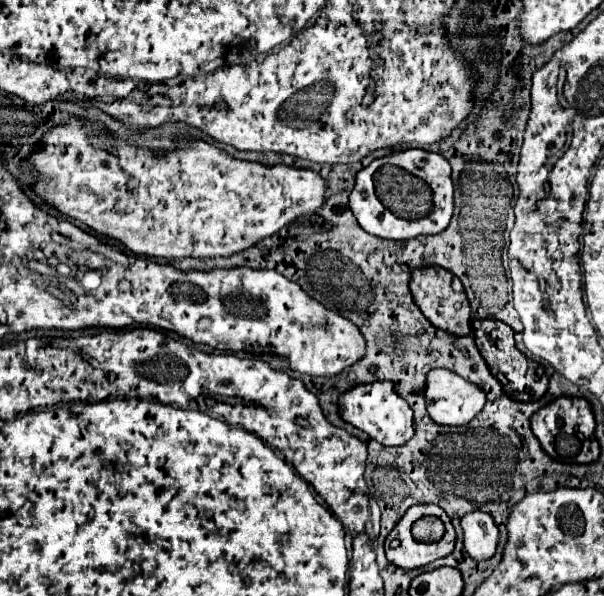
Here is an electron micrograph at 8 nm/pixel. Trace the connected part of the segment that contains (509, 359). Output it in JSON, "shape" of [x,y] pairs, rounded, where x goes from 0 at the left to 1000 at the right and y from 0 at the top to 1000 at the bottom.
{"shape":[[[783,537],[783,567],[786,577],[800,597],[800,604],[806,607],[813,628],[829,641],[836,661],[849,671],[863,671],[863,674],[882,674],[892,671],[902,658],[906,658],[906,628],[899,621],[899,614],[886,604],[876,604],[869,594],[863,594],[853,581],[849,570],[849,550],[839,547],[836,540],[826,537]]]}

